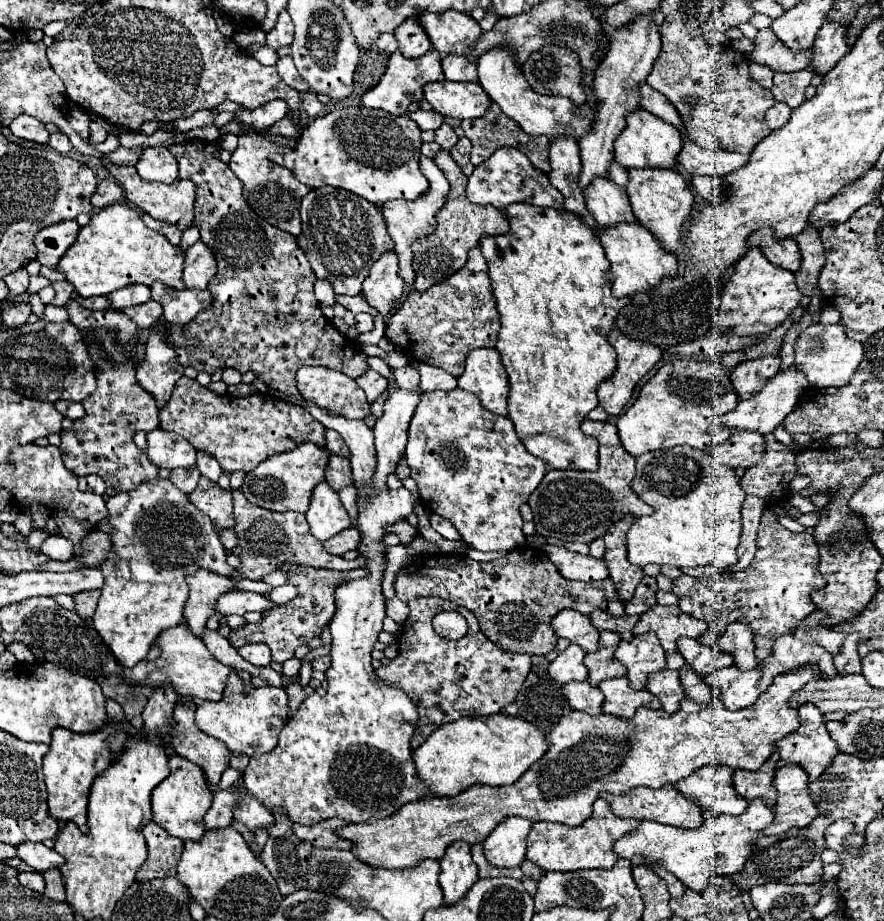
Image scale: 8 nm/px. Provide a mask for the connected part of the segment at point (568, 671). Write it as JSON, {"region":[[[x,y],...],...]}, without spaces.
{"region":[[[571,643],[571,645],[569,645],[565,651],[561,651],[561,653],[559,653],[559,657],[549,665],[549,675],[551,675],[551,679],[555,679],[557,683],[585,681],[585,679],[589,677],[589,669],[587,669],[587,667],[585,667],[585,663],[583,663],[585,655],[587,655],[587,651],[585,651],[585,649],[581,649],[579,645]]]}

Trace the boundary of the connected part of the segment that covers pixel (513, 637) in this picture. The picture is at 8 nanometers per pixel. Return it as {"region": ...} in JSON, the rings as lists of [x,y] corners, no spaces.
{"region":[[[517,547],[513,551],[507,553],[507,557],[503,559],[495,559],[489,563],[481,563],[481,561],[473,561],[467,555],[461,553],[435,553],[435,555],[419,555],[415,559],[413,565],[401,569],[397,573],[395,579],[395,591],[397,591],[397,599],[401,601],[411,601],[417,597],[441,597],[441,599],[449,599],[465,609],[469,609],[483,633],[501,649],[505,651],[513,651],[513,653],[529,653],[529,655],[547,655],[551,649],[555,649],[559,635],[555,635],[555,631],[551,629],[551,619],[563,611],[563,609],[575,609],[583,615],[591,615],[595,609],[605,609],[611,615],[623,615],[623,603],[619,601],[619,593],[615,583],[607,577],[603,581],[597,583],[585,583],[585,581],[569,581],[565,577],[561,577],[561,573],[557,573],[557,567],[549,561],[549,557],[545,557],[545,553],[541,549],[535,547]]]}

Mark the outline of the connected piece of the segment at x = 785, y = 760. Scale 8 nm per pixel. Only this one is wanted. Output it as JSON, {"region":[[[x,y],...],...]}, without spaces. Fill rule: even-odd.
{"region":[[[803,703],[799,707],[799,721],[801,721],[801,727],[797,729],[797,733],[793,733],[789,737],[783,737],[777,743],[777,749],[779,749],[779,755],[781,755],[781,763],[783,765],[797,763],[797,765],[801,765],[807,771],[809,781],[817,781],[833,765],[835,757],[839,755],[839,747],[831,739],[829,731],[825,729],[825,717],[823,717],[823,713],[815,705]]]}

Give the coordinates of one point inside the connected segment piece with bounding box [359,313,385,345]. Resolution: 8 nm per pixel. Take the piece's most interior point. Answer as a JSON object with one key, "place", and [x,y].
{"place":[373,337]}

